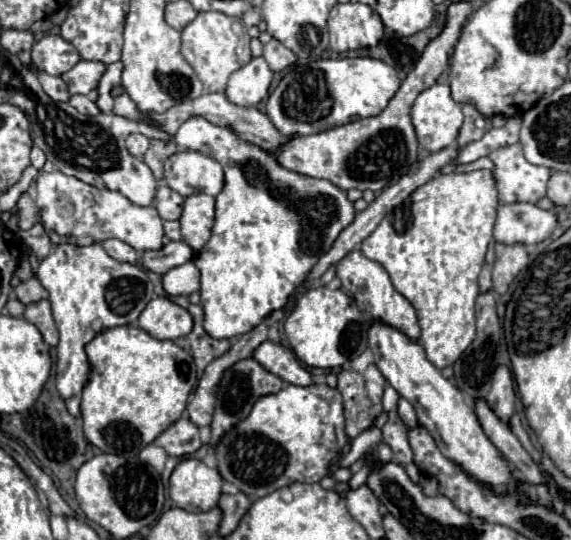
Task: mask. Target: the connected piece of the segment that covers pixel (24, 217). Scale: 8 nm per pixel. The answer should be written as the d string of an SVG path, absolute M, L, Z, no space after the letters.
M25 193L17 201L17 215L19 215L19 229L31 229L37 223L37 209L29 193Z

